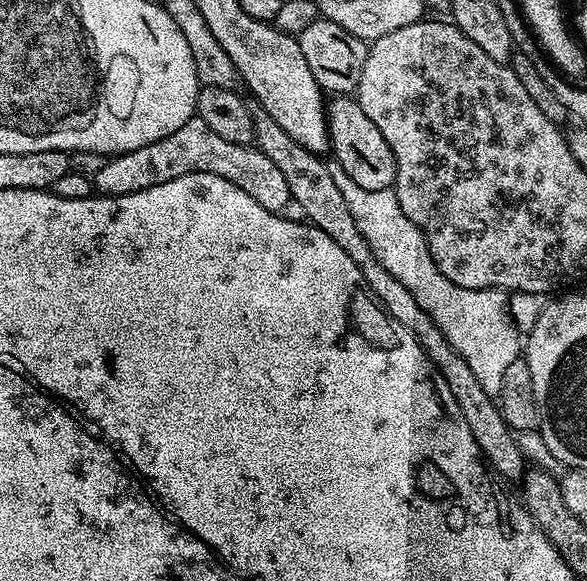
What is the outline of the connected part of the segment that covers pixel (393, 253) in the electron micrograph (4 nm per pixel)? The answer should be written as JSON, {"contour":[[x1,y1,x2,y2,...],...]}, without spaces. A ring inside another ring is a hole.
{"contour":[[334,158,326,161,329,176,333,176,341,196,345,196,345,204,349,204,349,212,357,222,361,236,375,253,375,259,382,264,385,272,389,272,412,296,421,304,421,308,441,328,445,340,458,354,463,357,465,364,477,376,477,381,485,392,492,396,498,395,501,379,505,368,513,364,521,356,521,333,515,326,510,314,508,291,505,290,474,290,461,288,461,284,453,284,437,268,431,258,427,241,423,233,401,212,401,204,397,204,394,189,370,190,361,188,354,180,349,180,345,168]]}

